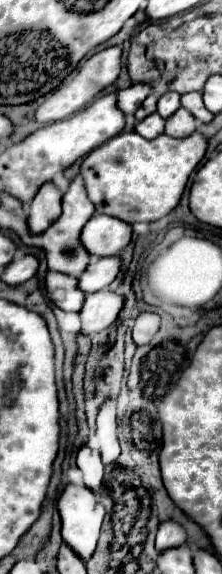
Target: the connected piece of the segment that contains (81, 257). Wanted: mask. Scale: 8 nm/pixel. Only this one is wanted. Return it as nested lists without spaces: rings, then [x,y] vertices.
[[[79,174],[79,176],[75,176],[75,180],[71,182],[69,190],[63,196],[63,214],[57,218],[57,222],[53,222],[53,226],[49,226],[49,230],[45,230],[45,234],[29,234],[27,218],[25,218],[25,222],[21,222],[21,218],[17,218],[19,220],[17,224],[21,226],[19,236],[23,238],[25,244],[39,246],[47,252],[49,270],[59,270],[61,274],[69,274],[69,276],[77,278],[77,274],[81,274],[91,260],[91,254],[85,250],[85,246],[81,246],[81,230],[83,230],[85,222],[93,216],[93,212],[95,212],[95,206],[93,206],[93,202],[89,202],[89,196],[85,194],[85,182]]]

